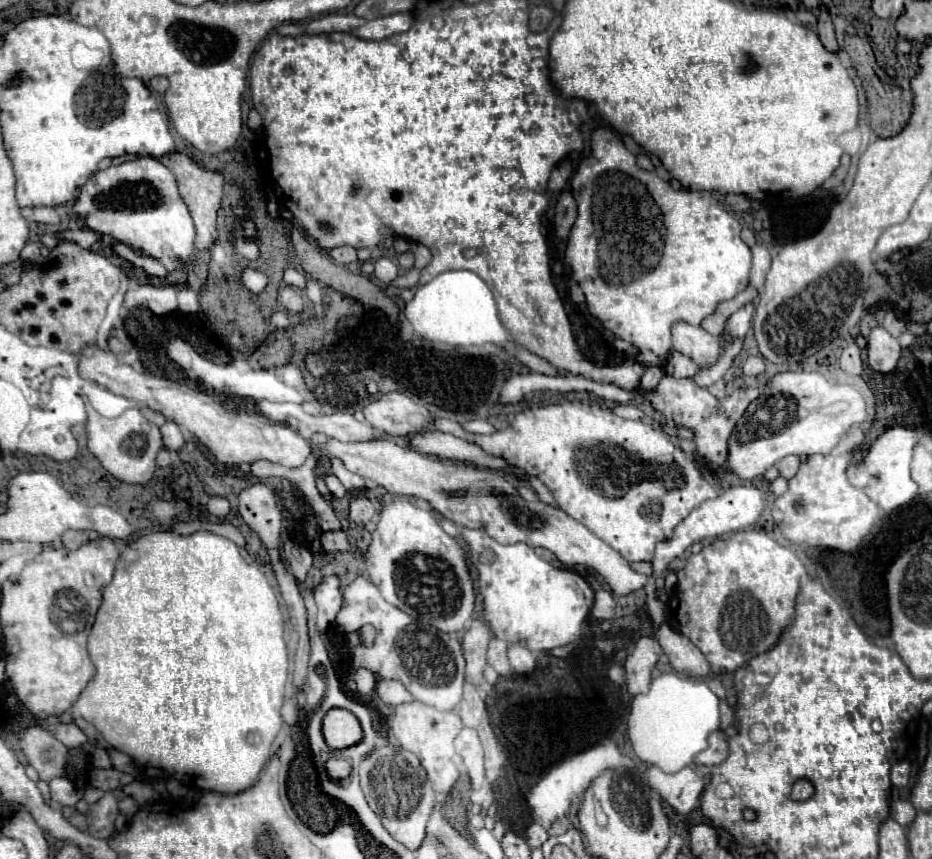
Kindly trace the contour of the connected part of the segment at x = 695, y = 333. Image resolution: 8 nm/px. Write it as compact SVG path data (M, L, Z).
M676 321L672 325L672 341L676 351L704 367L714 365L724 353L724 347L720 345L720 335L710 335L702 327L694 327L686 321Z

